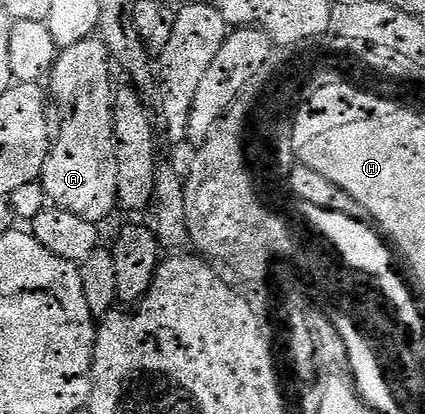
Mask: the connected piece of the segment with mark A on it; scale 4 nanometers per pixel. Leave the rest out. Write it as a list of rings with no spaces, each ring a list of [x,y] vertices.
[[[92,35],[81,43],[66,46],[55,59],[54,72],[59,73],[69,96],[75,100],[71,109],[71,118],[63,125],[59,138],[54,138],[47,154],[47,162],[43,164],[41,186],[56,209],[64,209],[86,221],[103,223],[119,205],[119,148],[115,138],[113,115],[113,88],[111,89],[111,67],[113,60],[106,45],[98,36]]]

